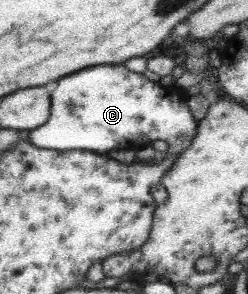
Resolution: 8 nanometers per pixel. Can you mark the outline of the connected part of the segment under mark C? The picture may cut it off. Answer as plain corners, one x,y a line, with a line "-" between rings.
123,64
81,69
58,79
50,89
50,117
40,127
28,130
30,143
40,149
110,154
118,148
133,149
160,139
167,143
164,154
178,157
197,132
186,103
189,96
183,89
175,85
160,88
157,82
128,71

